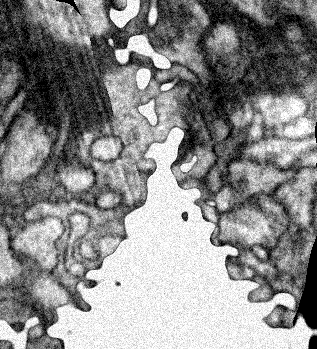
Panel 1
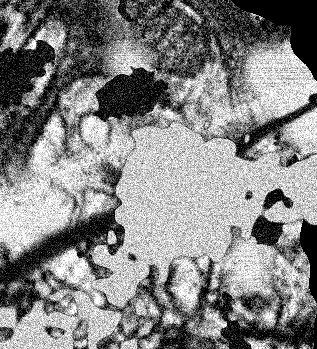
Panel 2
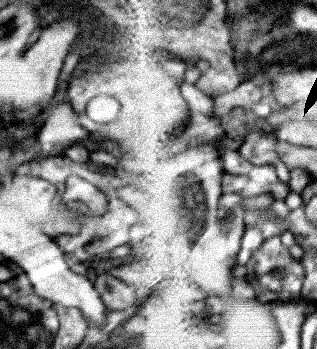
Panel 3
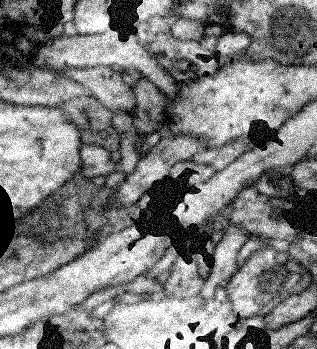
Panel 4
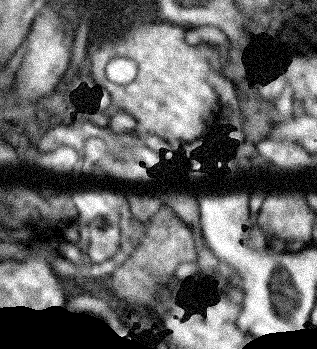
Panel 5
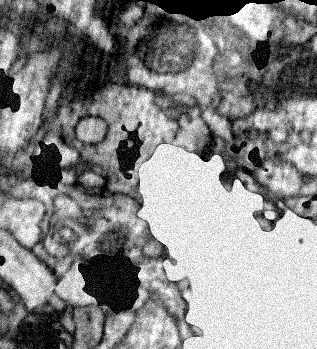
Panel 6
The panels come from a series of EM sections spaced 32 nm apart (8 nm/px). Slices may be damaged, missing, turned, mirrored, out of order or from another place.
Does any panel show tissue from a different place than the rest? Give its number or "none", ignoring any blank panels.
4

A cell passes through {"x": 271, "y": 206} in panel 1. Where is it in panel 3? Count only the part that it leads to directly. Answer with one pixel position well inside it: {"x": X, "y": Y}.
{"x": 299, "y": 178}

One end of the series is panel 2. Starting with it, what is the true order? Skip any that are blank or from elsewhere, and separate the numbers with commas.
2, 3, 6, 5, 1

